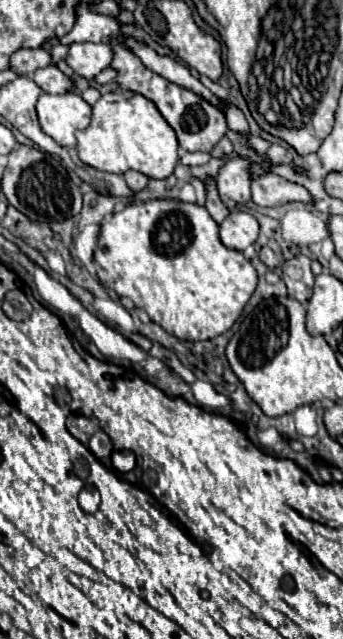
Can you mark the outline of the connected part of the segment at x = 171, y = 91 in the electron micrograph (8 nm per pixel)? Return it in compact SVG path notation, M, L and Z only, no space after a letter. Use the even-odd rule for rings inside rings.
M112 42L110 46L114 50L114 60L112 60L110 66L114 70L118 70L116 82L120 84L120 88L138 92L138 94L146 96L148 100L152 100L156 104L156 108L160 110L160 114L166 118L166 122L174 128L178 142L184 150L190 150L190 152L200 150L200 152L210 154L212 148L218 144L218 140L228 132L224 112L220 108L216 108L214 104L210 104L208 100L204 100L202 96L190 92L188 88L182 88L182 86L154 74L152 70L148 70L136 54L132 54L130 50L126 50L122 46L122 42Z

